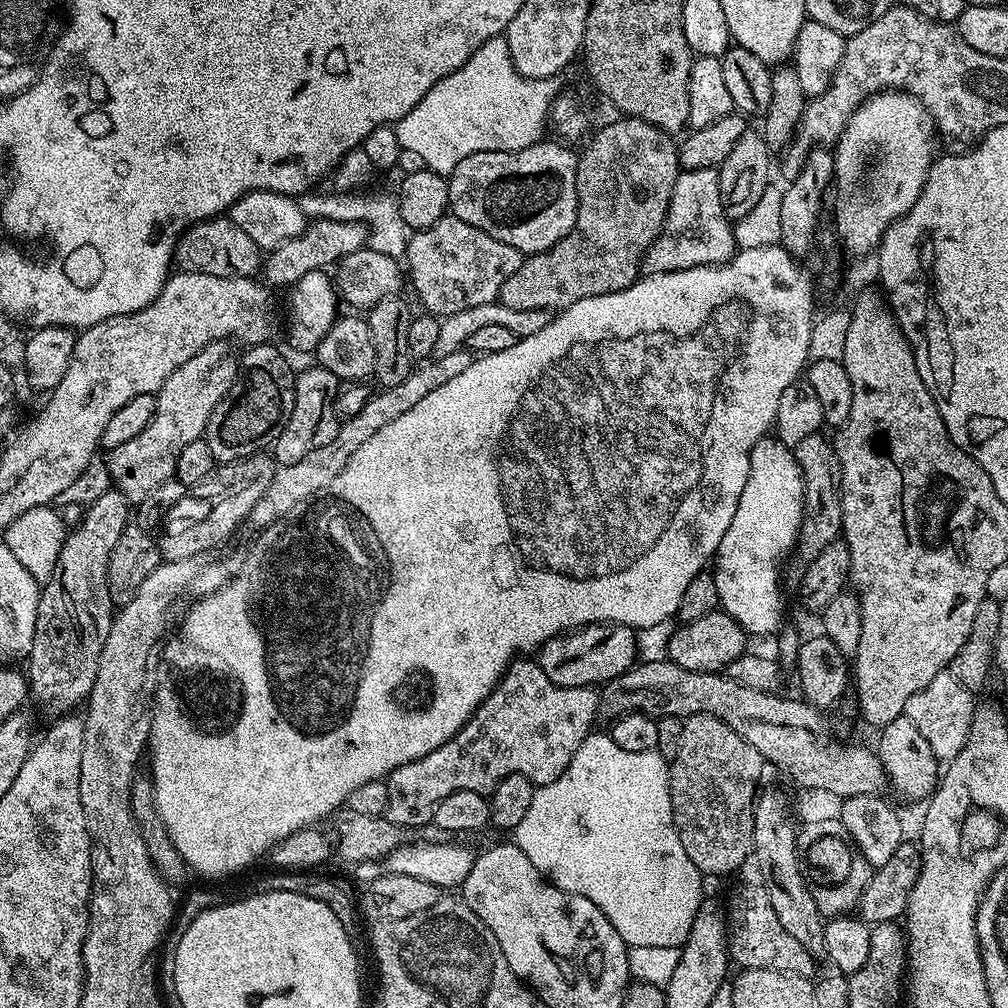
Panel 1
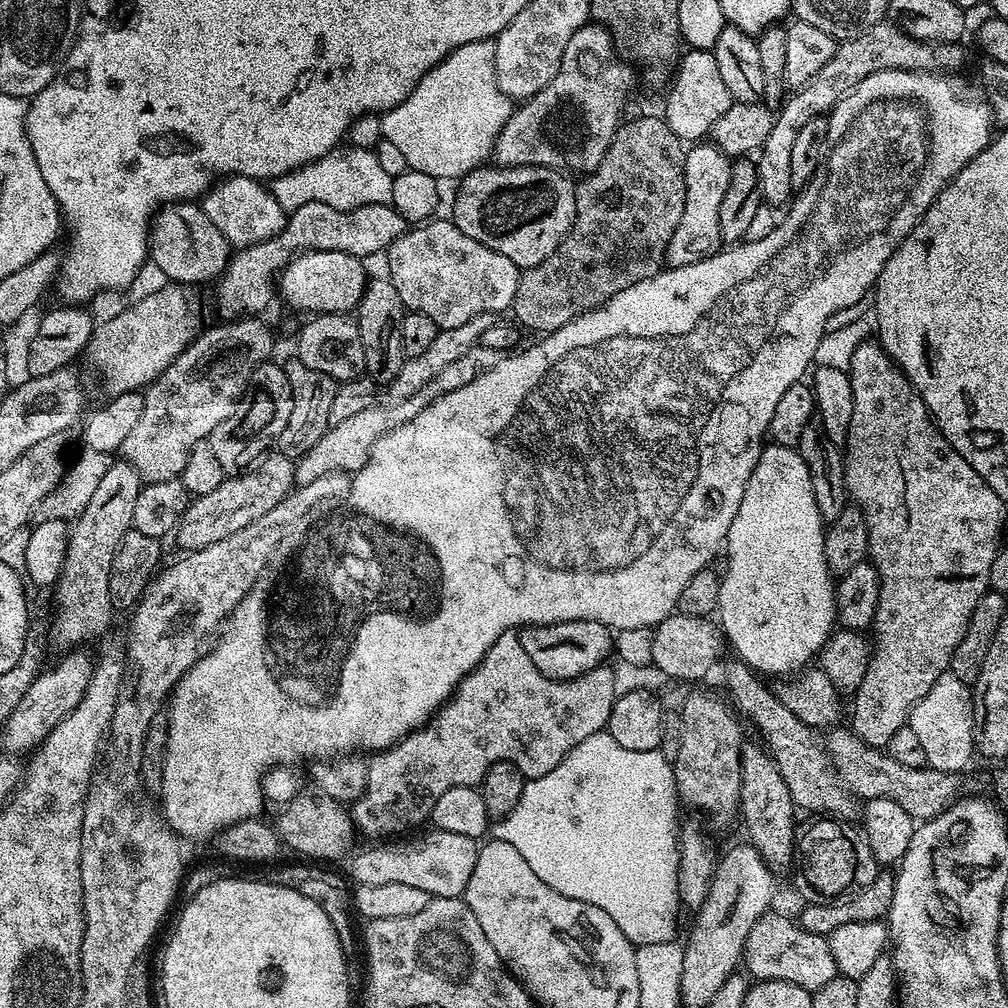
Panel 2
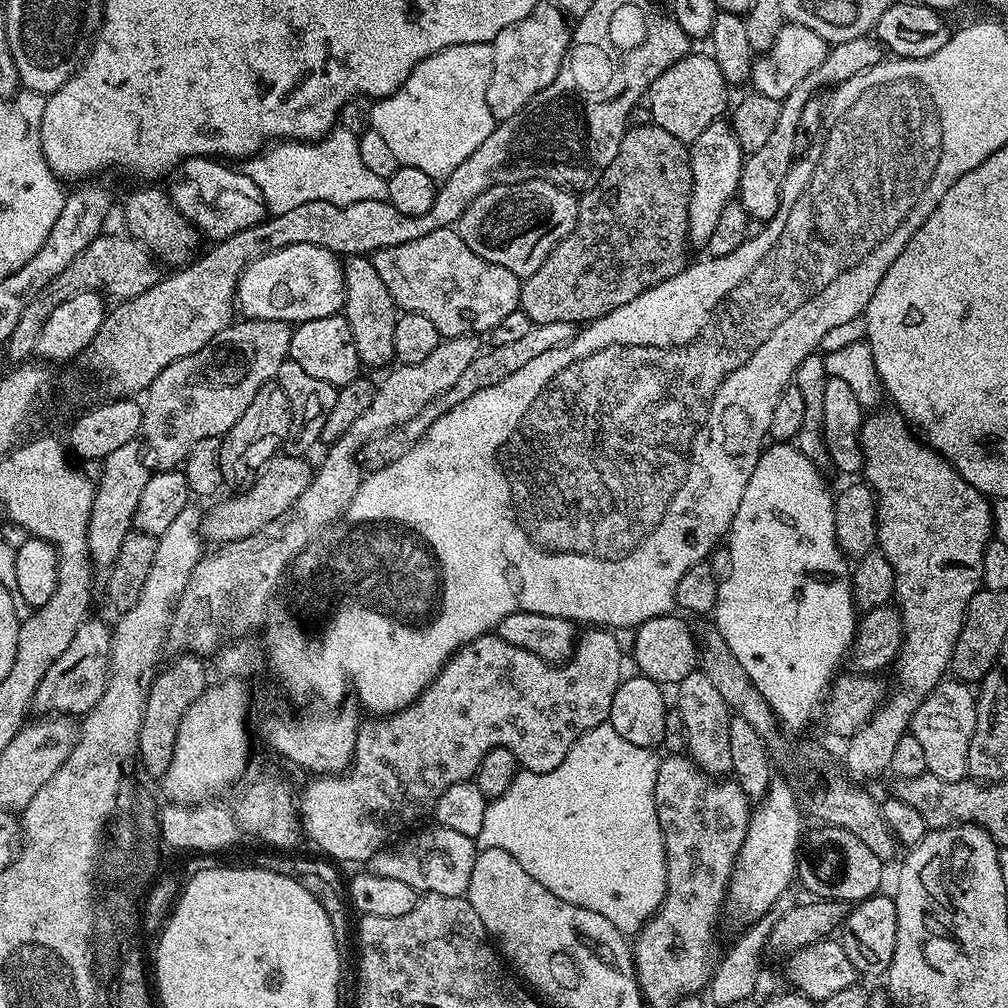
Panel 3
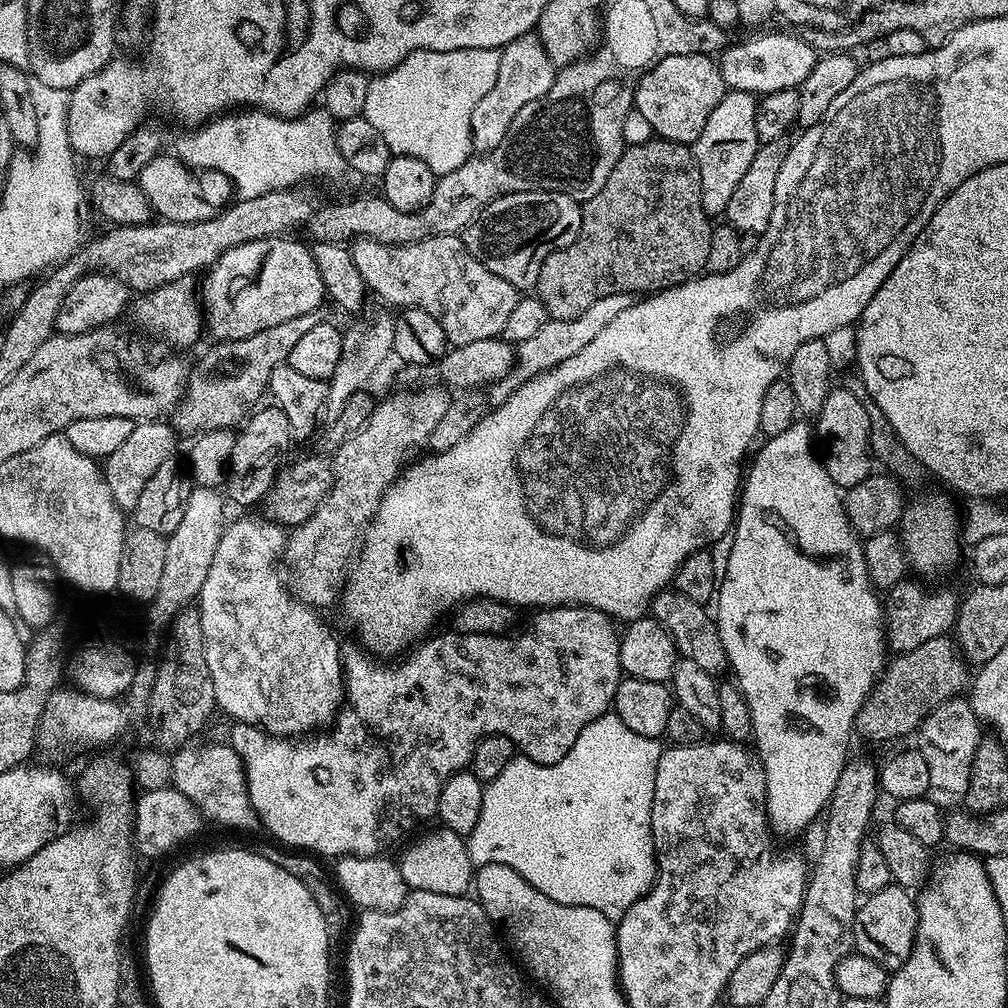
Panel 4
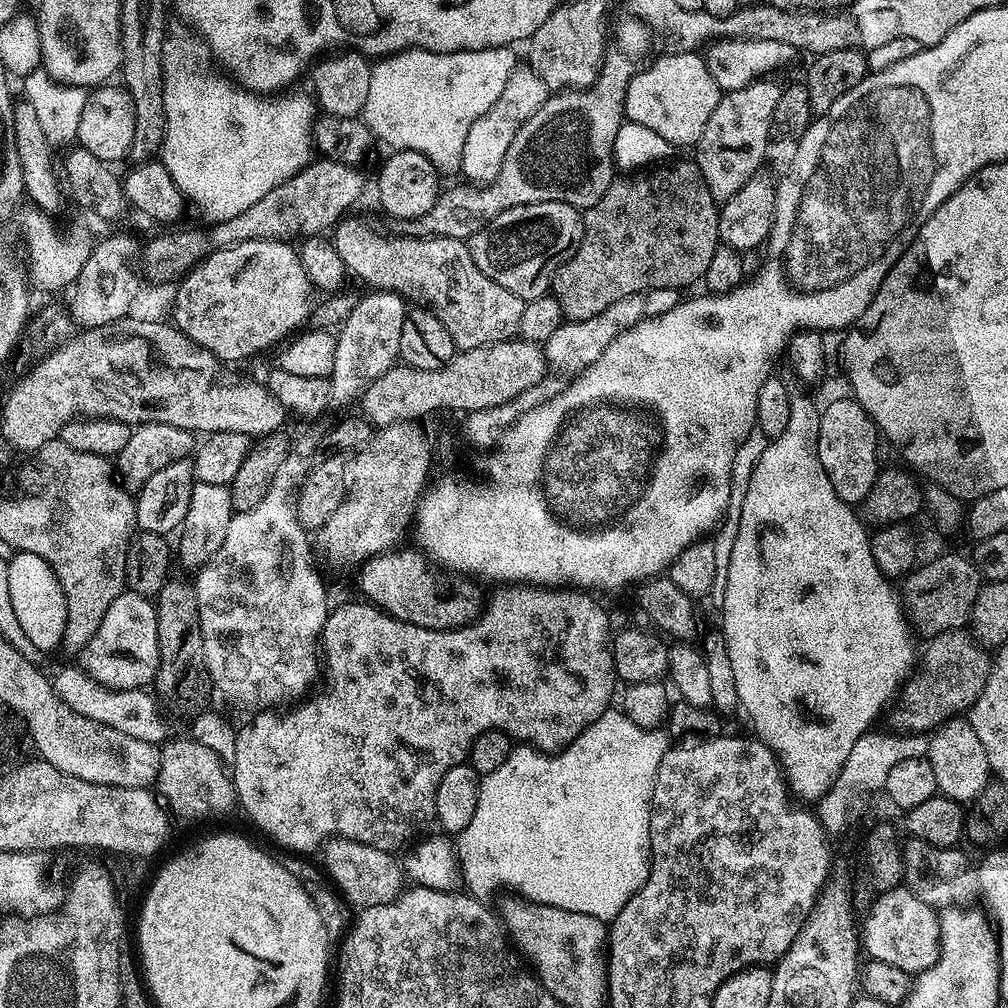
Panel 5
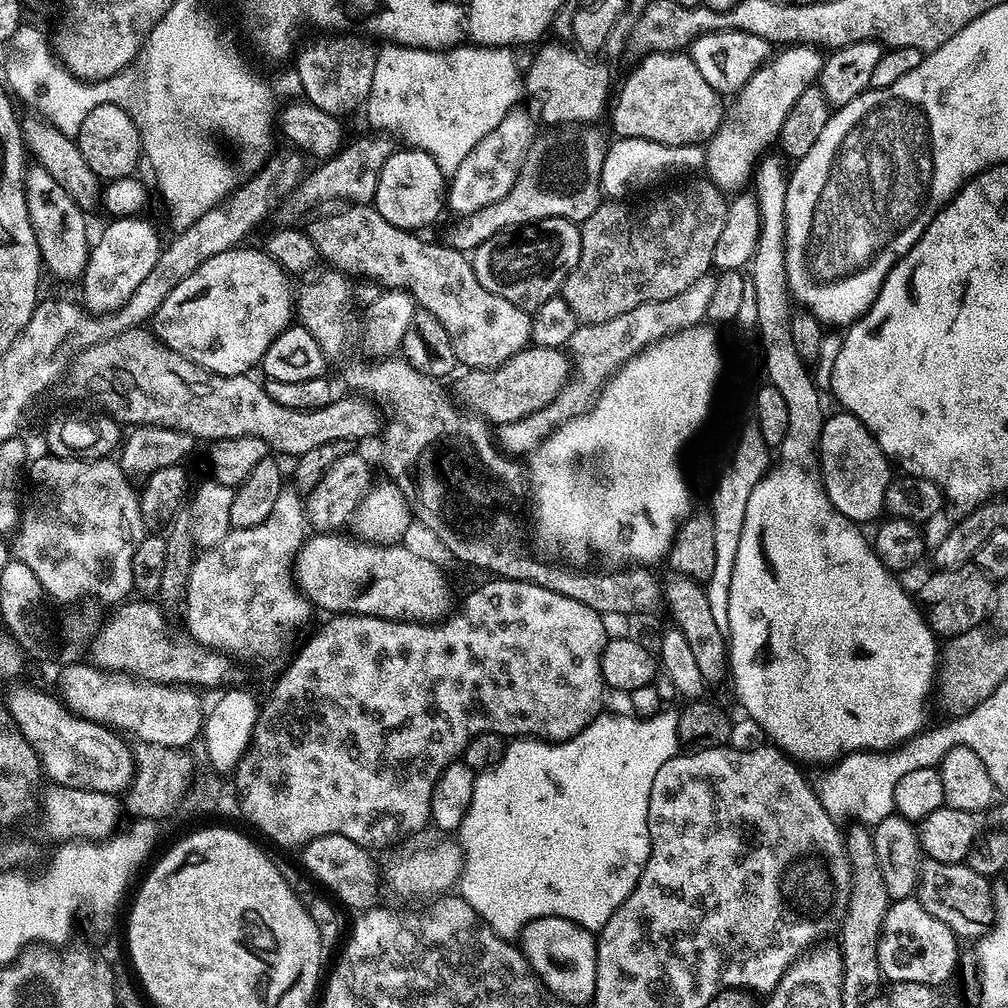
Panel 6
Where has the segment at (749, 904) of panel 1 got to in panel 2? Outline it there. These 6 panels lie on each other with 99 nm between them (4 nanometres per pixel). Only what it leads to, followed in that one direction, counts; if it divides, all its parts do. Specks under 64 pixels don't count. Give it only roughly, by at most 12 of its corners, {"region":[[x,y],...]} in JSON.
{"region":[[769,910],[746,938],[756,980],[818,991],[838,975],[828,937]]}

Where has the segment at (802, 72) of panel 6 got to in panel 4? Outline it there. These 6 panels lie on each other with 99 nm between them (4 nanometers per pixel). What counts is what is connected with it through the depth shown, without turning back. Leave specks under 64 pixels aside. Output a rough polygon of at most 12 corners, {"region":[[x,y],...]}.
{"region":[[725,91],[691,145],[702,206],[724,216],[760,148],[757,97]]}

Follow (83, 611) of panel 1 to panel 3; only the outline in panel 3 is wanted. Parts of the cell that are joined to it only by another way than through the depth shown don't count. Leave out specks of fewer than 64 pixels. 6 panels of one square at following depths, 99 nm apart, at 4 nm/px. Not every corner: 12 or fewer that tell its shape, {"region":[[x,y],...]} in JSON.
{"region":[[135,443],[102,462],[88,556],[111,568],[146,487]]}

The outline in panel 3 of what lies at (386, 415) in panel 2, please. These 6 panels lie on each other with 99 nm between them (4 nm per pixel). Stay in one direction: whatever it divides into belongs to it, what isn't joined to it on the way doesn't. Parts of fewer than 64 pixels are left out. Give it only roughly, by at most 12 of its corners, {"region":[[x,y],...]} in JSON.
{"region":[[570,322],[533,324],[523,338],[489,347],[434,401],[448,412],[498,386],[526,362],[576,335]]}

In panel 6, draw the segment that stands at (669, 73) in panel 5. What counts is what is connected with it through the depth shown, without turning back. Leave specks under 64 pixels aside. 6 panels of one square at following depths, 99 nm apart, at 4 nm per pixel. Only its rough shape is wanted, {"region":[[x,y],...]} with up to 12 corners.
{"region":[[683,51],[649,52],[612,108],[617,137],[703,145],[721,93]]}

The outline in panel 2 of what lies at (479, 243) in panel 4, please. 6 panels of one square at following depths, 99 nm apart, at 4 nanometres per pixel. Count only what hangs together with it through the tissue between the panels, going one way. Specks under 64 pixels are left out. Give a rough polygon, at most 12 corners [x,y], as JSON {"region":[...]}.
{"region":[[546,166],[476,168],[452,223],[521,270],[554,254],[576,189]]}

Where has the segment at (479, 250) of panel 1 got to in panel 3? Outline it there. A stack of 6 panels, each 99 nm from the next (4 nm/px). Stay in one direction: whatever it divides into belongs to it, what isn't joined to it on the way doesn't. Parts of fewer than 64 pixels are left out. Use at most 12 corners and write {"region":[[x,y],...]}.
{"region":[[439,228],[370,259],[397,309],[487,334],[521,277]]}

